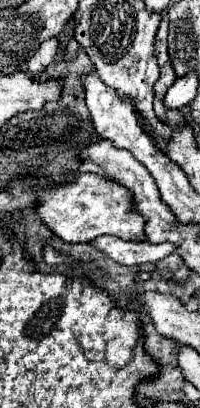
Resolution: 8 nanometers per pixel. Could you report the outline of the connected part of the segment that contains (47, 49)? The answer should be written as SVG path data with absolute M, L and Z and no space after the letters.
M53 37L53 39L49 39L49 41L43 41L41 45L39 45L39 49L37 49L37 53L29 59L29 63L23 67L23 69L27 69L31 75L41 75L41 71L53 61L53 57L57 55L57 49L59 49L59 41Z

